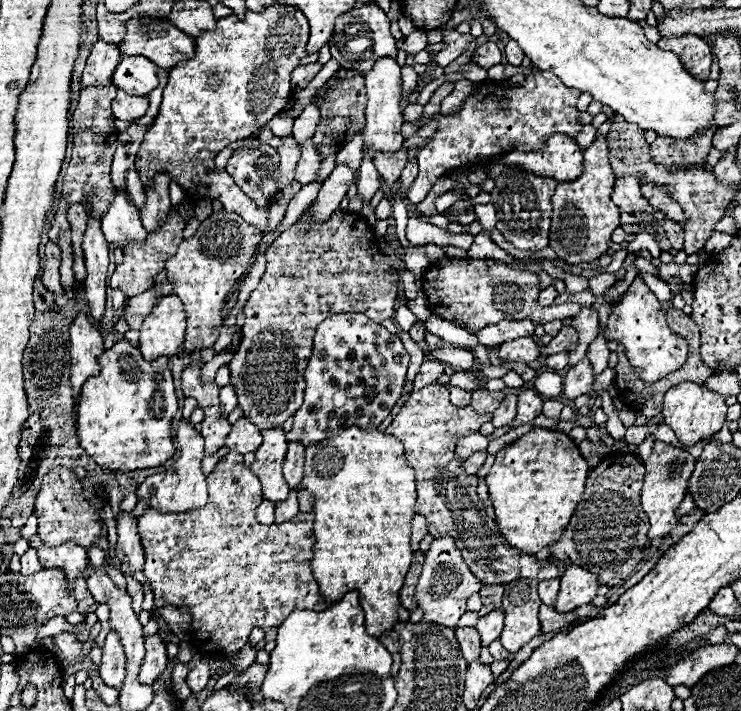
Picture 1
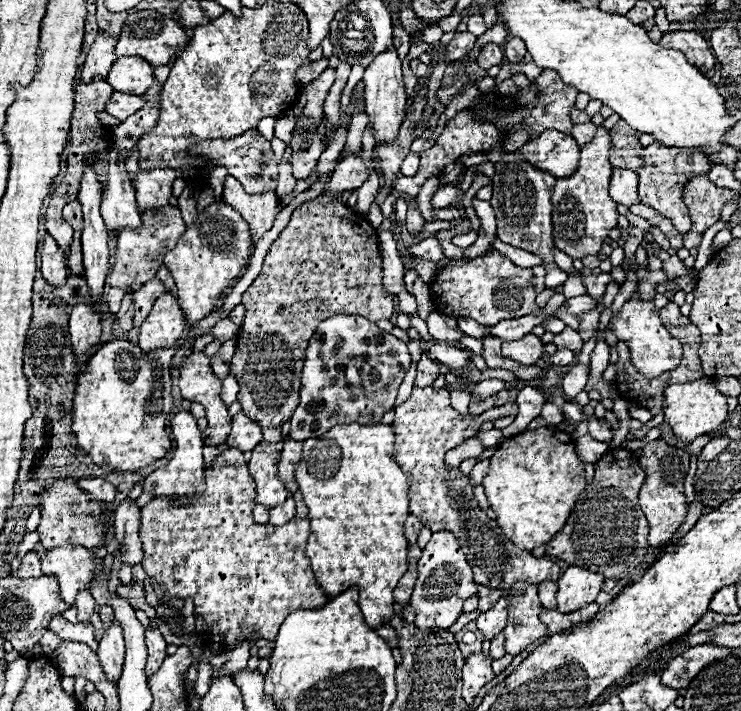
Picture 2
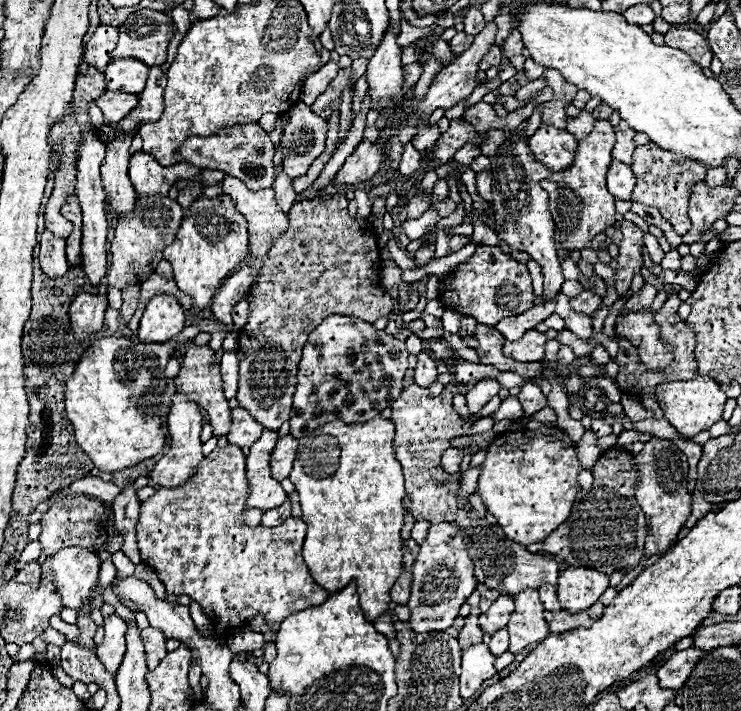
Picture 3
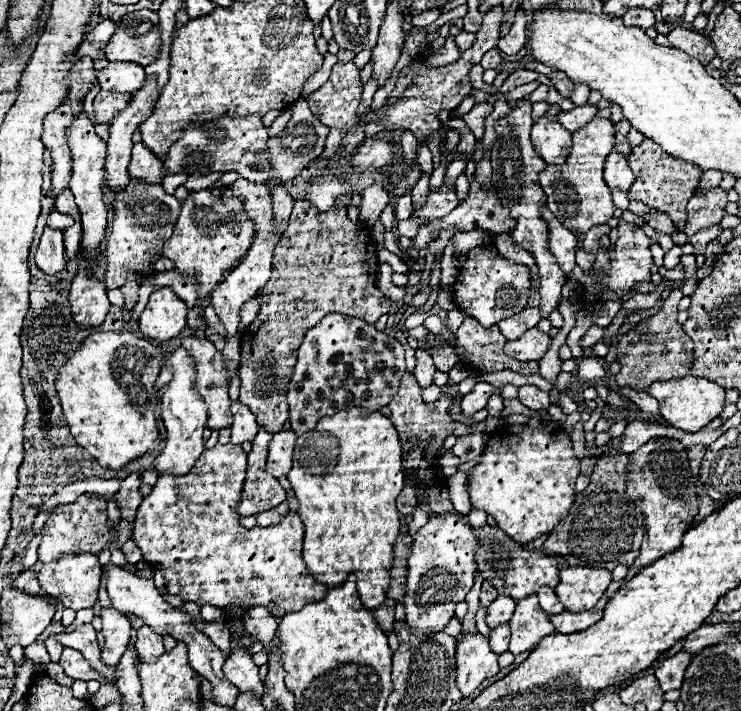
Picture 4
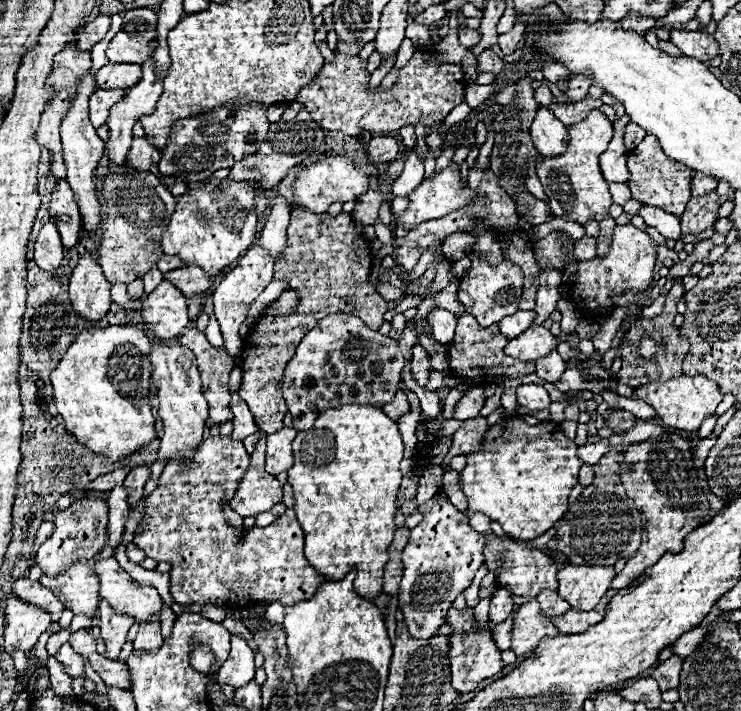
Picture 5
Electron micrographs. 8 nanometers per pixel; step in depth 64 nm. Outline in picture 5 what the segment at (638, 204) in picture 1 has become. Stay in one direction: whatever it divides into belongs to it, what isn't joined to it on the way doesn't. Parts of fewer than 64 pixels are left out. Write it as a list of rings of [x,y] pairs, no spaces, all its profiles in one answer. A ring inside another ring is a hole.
[[[624,114],[620,120],[614,124],[614,136],[608,144],[608,150],[600,154],[600,168],[602,174],[606,178],[606,182],[618,182],[618,184],[626,184],[630,178],[630,172],[626,168],[626,156],[628,150],[624,146],[624,128],[630,122],[630,116]]]

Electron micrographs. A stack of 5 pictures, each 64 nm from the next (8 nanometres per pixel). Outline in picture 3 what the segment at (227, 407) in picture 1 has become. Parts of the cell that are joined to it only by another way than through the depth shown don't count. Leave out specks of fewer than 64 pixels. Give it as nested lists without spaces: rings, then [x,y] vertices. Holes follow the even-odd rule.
[[[238,350],[224,352],[220,368],[224,378],[224,392],[226,392],[226,398],[230,400],[236,396],[236,390],[238,390]]]

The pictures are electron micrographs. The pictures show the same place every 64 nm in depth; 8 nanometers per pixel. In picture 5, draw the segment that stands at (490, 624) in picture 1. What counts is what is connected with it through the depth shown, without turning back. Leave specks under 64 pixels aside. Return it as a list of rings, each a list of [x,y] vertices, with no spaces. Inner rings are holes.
[[[498,588],[496,594],[492,596],[492,602],[490,602],[490,614],[488,614],[488,620],[492,624],[498,624],[498,622],[504,622],[504,618],[508,618],[508,614],[514,610],[514,602],[512,602],[512,596],[506,588]]]

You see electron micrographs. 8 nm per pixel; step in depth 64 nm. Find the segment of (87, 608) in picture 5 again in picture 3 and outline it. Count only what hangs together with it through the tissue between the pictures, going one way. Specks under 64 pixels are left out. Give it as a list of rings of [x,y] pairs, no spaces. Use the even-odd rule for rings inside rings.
[[[68,548],[42,564],[42,582],[52,582],[62,604],[78,610],[84,600],[92,598],[98,584],[98,572],[100,558],[94,552]]]

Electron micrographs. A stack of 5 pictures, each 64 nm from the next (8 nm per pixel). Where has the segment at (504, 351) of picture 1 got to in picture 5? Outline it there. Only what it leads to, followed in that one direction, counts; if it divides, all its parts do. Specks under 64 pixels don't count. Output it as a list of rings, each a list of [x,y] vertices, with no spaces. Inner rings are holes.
[[[534,326],[526,330],[524,334],[520,334],[520,338],[512,338],[504,348],[508,356],[520,360],[538,360],[554,350],[556,350],[556,336],[552,336],[550,330],[544,326]]]

